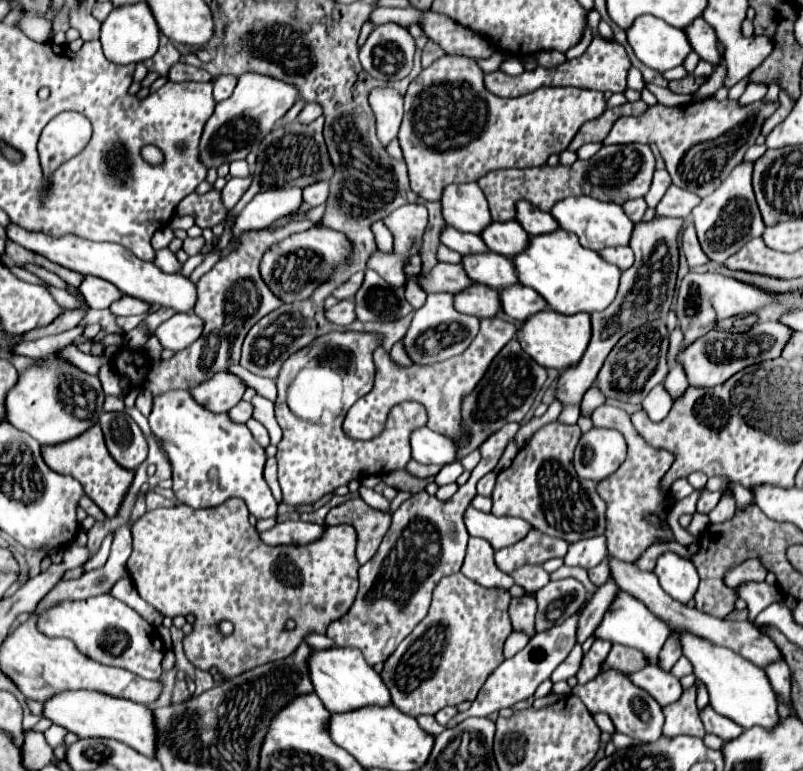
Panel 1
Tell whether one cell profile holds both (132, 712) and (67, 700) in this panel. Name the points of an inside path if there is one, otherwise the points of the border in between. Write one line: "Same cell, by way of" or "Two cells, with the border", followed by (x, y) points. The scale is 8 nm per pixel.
Same cell, by way of (99, 718)

